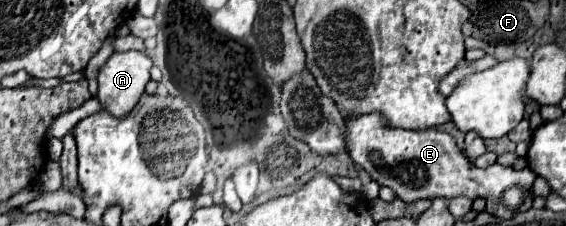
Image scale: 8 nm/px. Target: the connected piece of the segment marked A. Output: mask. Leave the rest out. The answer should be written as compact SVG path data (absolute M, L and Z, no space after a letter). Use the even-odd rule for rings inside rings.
M115 51L97 73L99 103L103 105L103 109L107 109L111 115L117 117L127 115L137 105L139 97L145 93L145 85L149 81L149 69L151 69L151 59L141 51L125 51L125 53Z

